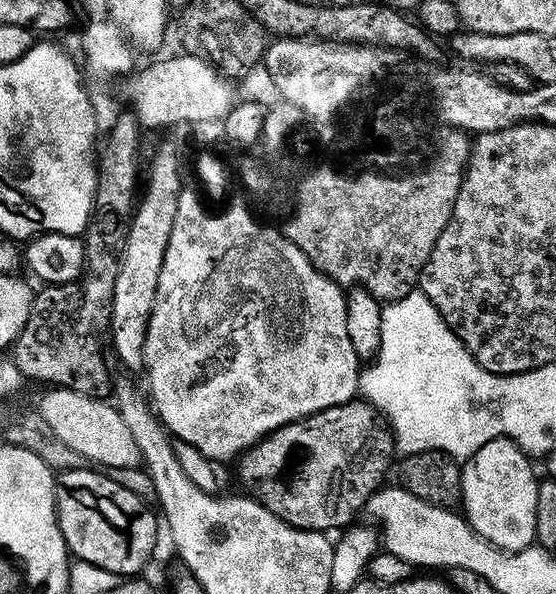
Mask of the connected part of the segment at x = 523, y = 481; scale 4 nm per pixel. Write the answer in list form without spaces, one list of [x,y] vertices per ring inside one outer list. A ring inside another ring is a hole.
[[[501,436],[484,443],[484,447],[465,458],[461,466],[461,512],[482,538],[507,553],[529,549],[536,541],[534,532],[539,478],[534,477],[534,469],[530,464],[531,458],[517,441]]]

